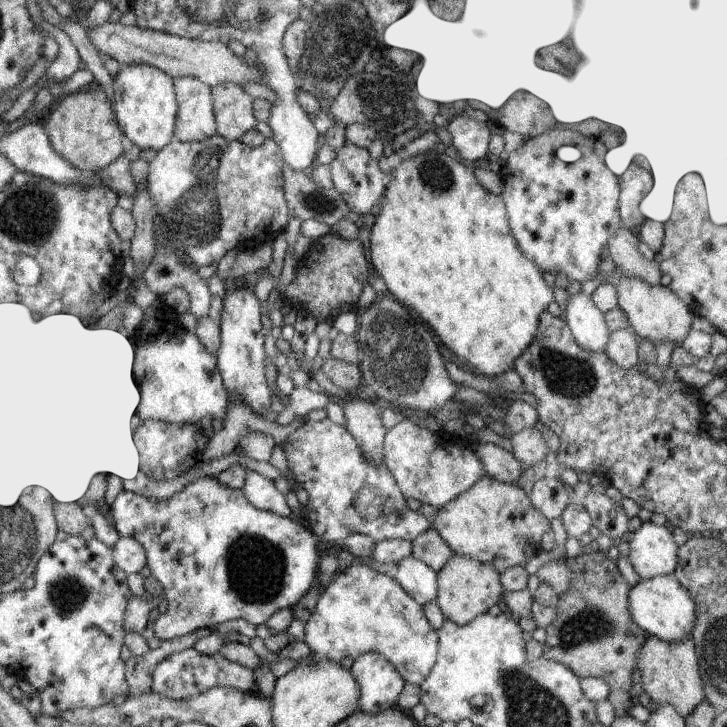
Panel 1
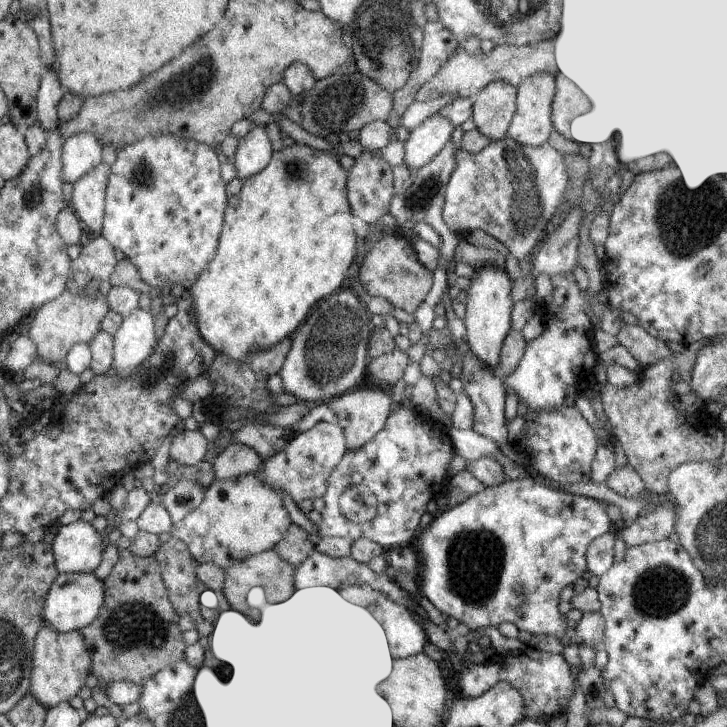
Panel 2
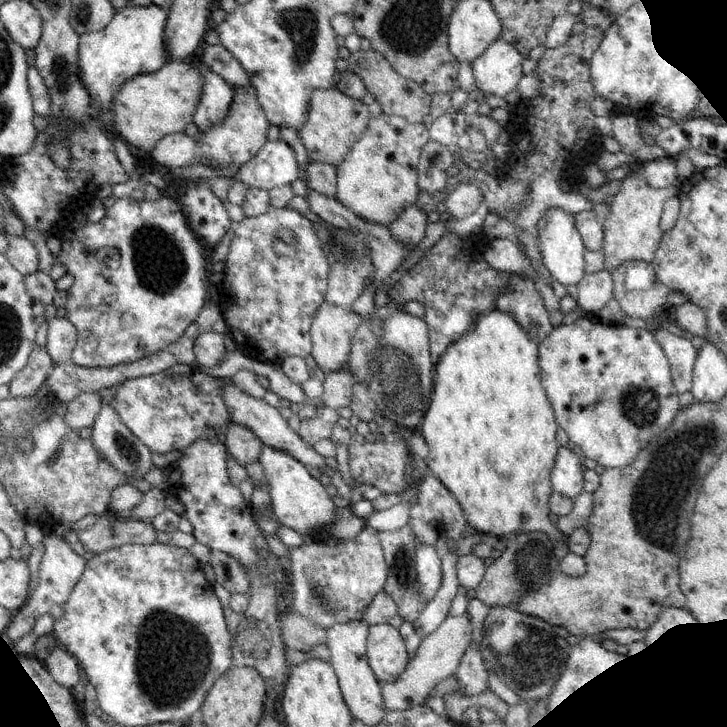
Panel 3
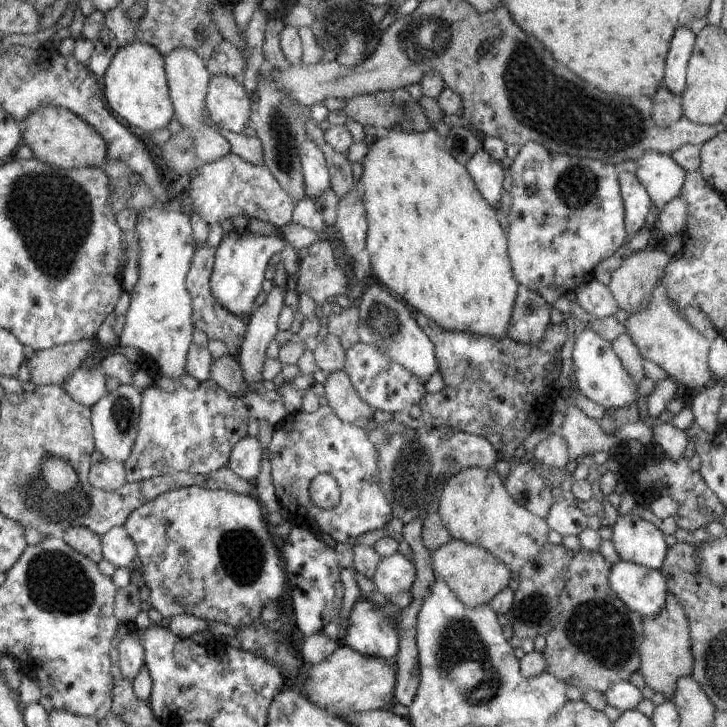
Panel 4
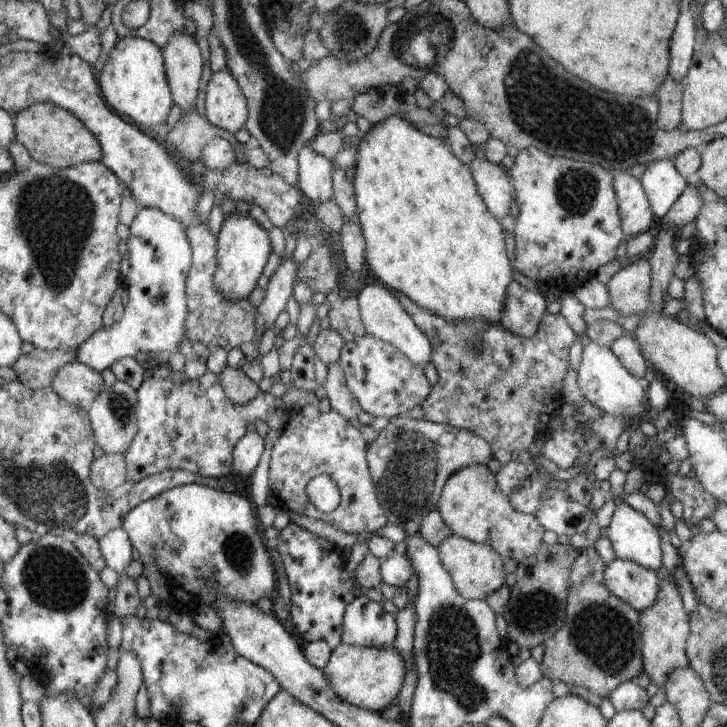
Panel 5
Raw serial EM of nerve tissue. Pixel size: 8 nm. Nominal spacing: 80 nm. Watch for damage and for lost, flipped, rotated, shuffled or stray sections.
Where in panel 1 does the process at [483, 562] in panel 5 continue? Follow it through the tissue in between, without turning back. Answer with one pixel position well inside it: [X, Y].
[466, 589]

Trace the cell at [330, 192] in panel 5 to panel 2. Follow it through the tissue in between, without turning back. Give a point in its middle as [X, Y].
[423, 141]

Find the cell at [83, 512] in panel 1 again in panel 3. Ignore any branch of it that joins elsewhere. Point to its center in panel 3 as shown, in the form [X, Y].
[29, 378]

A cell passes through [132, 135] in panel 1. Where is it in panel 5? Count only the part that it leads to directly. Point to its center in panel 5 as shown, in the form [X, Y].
[135, 82]

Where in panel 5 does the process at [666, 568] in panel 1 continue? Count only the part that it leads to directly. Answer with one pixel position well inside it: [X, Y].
[633, 537]

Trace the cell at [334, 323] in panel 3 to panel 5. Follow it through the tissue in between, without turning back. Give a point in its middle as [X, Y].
[336, 388]

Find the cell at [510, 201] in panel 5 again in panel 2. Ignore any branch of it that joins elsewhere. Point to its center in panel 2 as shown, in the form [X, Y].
[253, 151]

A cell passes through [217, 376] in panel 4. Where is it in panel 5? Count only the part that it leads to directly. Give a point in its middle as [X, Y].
[237, 386]

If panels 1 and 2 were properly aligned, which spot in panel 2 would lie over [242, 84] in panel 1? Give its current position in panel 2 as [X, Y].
[484, 84]

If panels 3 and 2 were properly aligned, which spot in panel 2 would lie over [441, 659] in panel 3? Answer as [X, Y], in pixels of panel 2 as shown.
[452, 74]

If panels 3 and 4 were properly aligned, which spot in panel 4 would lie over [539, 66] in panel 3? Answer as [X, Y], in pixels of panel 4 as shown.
[678, 523]

